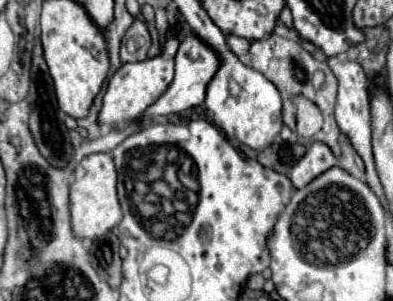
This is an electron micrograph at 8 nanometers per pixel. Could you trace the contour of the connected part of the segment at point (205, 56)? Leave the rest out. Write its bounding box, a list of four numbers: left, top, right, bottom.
[140,22,218,122]

